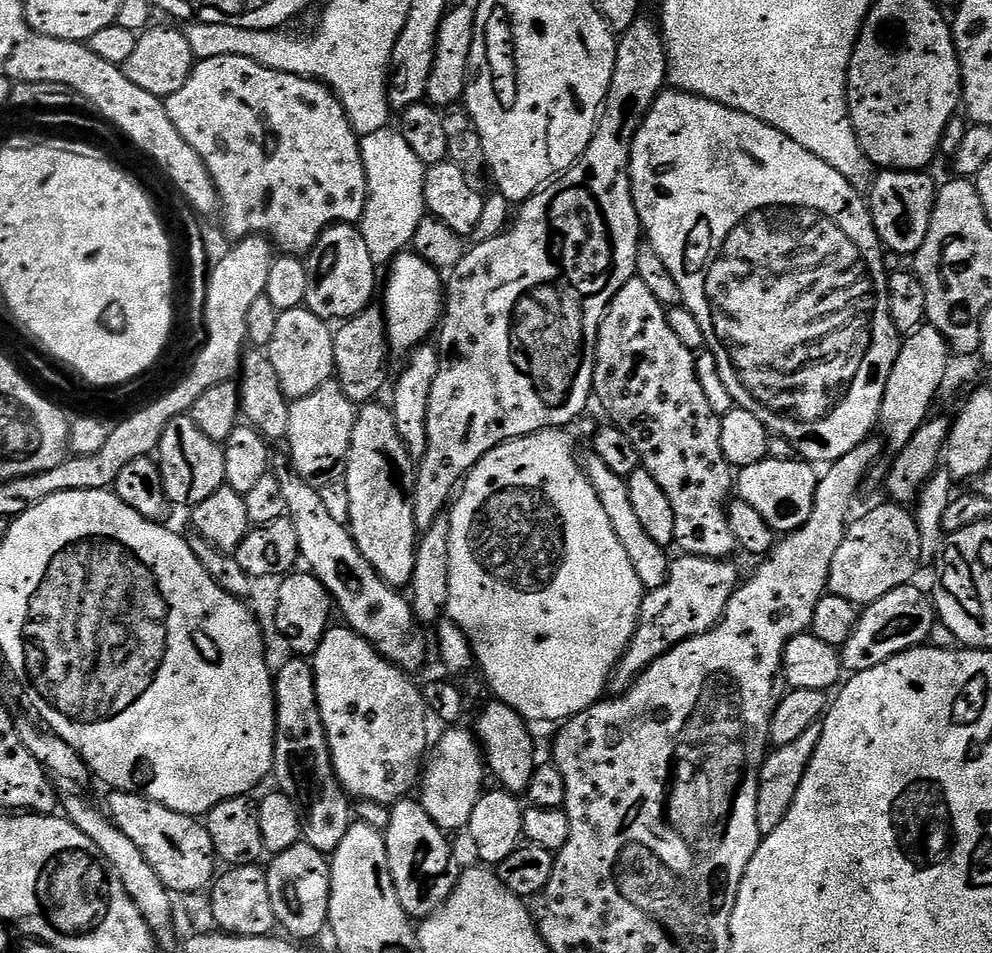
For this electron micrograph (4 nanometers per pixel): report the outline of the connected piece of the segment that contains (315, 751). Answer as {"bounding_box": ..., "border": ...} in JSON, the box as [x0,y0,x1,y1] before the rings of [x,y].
{"bounding_box":[270,658,354,854],"border":[[[304,658],[285,659],[270,686],[276,699],[276,741],[271,771],[274,776],[276,772],[276,780],[280,783],[277,785],[296,801],[303,843],[331,854],[338,850],[342,838],[346,838],[346,830],[350,830],[354,823],[354,808],[332,765],[326,726],[322,726],[322,710],[318,710],[316,675],[311,663]]]}

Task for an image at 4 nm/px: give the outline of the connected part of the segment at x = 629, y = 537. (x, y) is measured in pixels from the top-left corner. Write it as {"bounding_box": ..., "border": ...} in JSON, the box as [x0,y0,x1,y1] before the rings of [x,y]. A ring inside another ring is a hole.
{"bounding_box":[582,454,670,590],"border":[[[594,454],[583,457],[582,467],[588,476],[588,481],[594,486],[594,492],[598,494],[602,502],[602,510],[606,510],[606,515],[610,517],[610,526],[614,526],[614,534],[618,534],[618,542],[622,542],[627,556],[630,557],[630,563],[634,566],[634,574],[638,574],[638,582],[642,582],[645,590],[662,586],[662,582],[666,582],[668,577],[670,556],[664,553],[667,552],[665,545],[654,542],[654,538],[646,534],[646,529],[642,526],[642,521],[630,502],[627,479],[614,474],[614,470],[610,470],[610,466],[606,466],[606,462],[602,462],[602,458]]]}

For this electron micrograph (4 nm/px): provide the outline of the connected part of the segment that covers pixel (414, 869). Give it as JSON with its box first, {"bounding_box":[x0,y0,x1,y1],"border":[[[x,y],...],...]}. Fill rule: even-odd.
{"bounding_box":[384,798,458,918],"border":[[[405,798],[391,805],[390,826],[384,831],[386,842],[386,858],[390,866],[390,874],[394,878],[394,890],[398,890],[398,902],[413,918],[423,918],[437,912],[447,902],[454,890],[458,876],[452,873],[452,848],[448,845],[449,837],[437,826],[434,818],[426,814],[424,805],[416,798]]]}

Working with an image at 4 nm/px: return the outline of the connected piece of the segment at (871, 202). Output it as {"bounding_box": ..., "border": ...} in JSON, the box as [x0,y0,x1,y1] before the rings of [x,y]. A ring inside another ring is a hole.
{"bounding_box":[866,170,938,257],"border":[[[880,170],[875,173],[871,188],[867,189],[866,199],[868,210],[872,213],[872,225],[881,245],[889,253],[897,252],[900,256],[915,257],[922,242],[926,242],[926,234],[930,234],[930,218],[938,184],[937,181],[932,181],[928,174],[924,170]]]}

